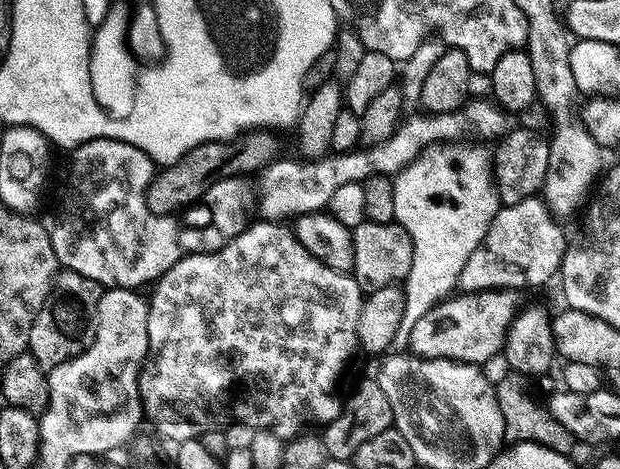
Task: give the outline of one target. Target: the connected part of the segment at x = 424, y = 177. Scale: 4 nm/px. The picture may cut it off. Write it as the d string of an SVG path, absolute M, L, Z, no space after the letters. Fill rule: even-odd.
M461 140L431 144L418 156L418 158L411 160L411 164L404 166L393 178L393 187L395 188L395 221L397 225L403 227L403 229L409 233L409 238L413 241L411 264L409 265L409 271L405 274L403 279L404 302L402 304L402 314L400 322L395 327L396 333L401 333L401 336L409 335L411 328L415 326L416 321L418 321L420 317L424 316L430 308L436 306L441 299L450 297L450 295L454 293L463 270L463 264L467 262L471 256L471 252L475 252L475 248L481 244L482 240L485 238L486 230L489 229L491 220L497 215L499 199L497 196L495 179L493 177L490 151L488 149L485 151L481 146L464 146L465 144L466 143Z

